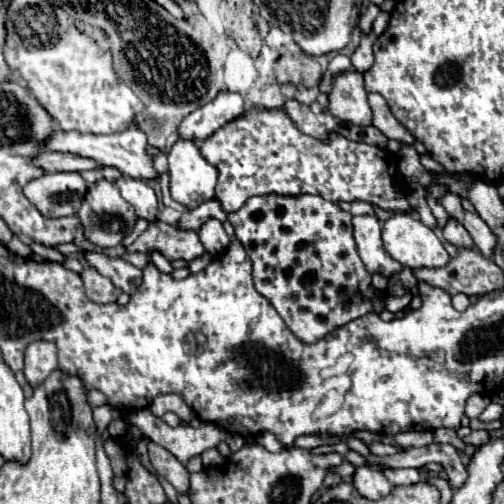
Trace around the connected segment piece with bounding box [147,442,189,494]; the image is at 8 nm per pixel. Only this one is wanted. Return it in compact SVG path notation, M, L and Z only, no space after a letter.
M149 442L147 450L157 474L163 476L167 482L171 482L179 494L185 494L189 488L189 472L185 470L185 466L171 452L157 446L155 442Z

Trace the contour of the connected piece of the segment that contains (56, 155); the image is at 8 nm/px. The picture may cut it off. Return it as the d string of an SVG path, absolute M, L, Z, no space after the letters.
M43 152L33 160L33 164L41 166L45 172L85 172L103 168L101 164L95 164L95 160L63 152Z

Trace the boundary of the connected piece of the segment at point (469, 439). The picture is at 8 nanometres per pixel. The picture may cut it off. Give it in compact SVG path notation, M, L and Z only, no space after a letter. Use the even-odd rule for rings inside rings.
M473 430L469 436L463 438L467 446L479 446L481 442L487 442L487 440L489 440L489 434L485 430Z

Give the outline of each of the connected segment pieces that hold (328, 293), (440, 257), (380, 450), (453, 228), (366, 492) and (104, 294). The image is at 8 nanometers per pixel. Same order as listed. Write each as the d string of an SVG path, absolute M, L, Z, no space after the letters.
M255 196L237 212L229 214L235 236L243 244L253 262L253 280L259 294L263 294L285 320L287 328L303 342L311 344L321 340L327 332L355 320L373 310L371 274L365 270L353 240L351 212L341 210L337 204L321 196Z
M395 212L383 224L385 250L399 264L409 268L439 268L449 262L441 240L417 216Z
M371 442L371 444L367 444L367 446L369 446L369 452L375 454L375 456L387 456L387 454L393 454L393 452L399 450L397 446L383 444L383 442Z
M455 218L447 220L447 224L443 228L443 238L447 242L451 242L453 246L457 246L457 248L469 248L469 246L473 246L473 240L471 240L469 232Z
M359 466L353 474L353 486L357 488L357 492L365 498L371 498L371 500L379 500L383 496L387 496L391 492L391 484L389 480L379 472L379 470L373 470L369 466Z
M85 268L85 272L81 274L83 282L85 282L85 290L89 300L97 302L97 304L109 304L115 302L117 296L121 294L119 288L115 288L111 284L111 280L107 280L107 276L95 272L95 268Z

